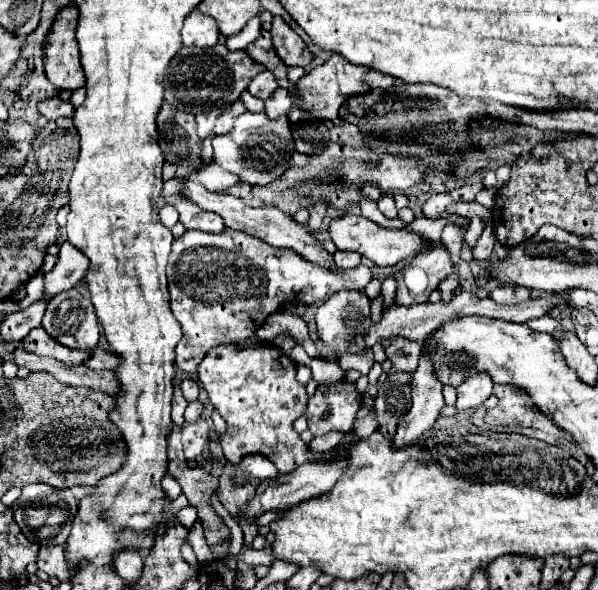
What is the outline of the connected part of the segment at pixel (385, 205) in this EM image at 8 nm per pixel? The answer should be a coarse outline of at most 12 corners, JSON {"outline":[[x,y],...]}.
{"outline":[[383,195],[377,205],[387,219],[397,217],[393,195]]}

